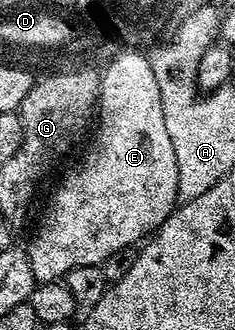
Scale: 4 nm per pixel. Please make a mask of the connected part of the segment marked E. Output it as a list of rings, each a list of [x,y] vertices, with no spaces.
[[[123,50],[115,55],[114,59],[101,71],[99,114],[95,119],[97,136],[94,137],[89,152],[82,157],[81,164],[54,189],[53,196],[50,197],[49,204],[45,207],[45,216],[38,221],[37,232],[34,233],[33,240],[27,243],[31,273],[35,273],[38,283],[55,283],[64,280],[65,274],[71,269],[79,269],[79,265],[100,265],[107,257],[111,257],[111,253],[119,253],[119,249],[127,249],[140,244],[146,237],[154,234],[178,206],[179,165],[175,161],[175,145],[171,145],[171,137],[167,134],[167,121],[163,121],[163,101],[159,97],[159,81],[155,81],[155,73],[151,69],[148,58],[127,55]]]

